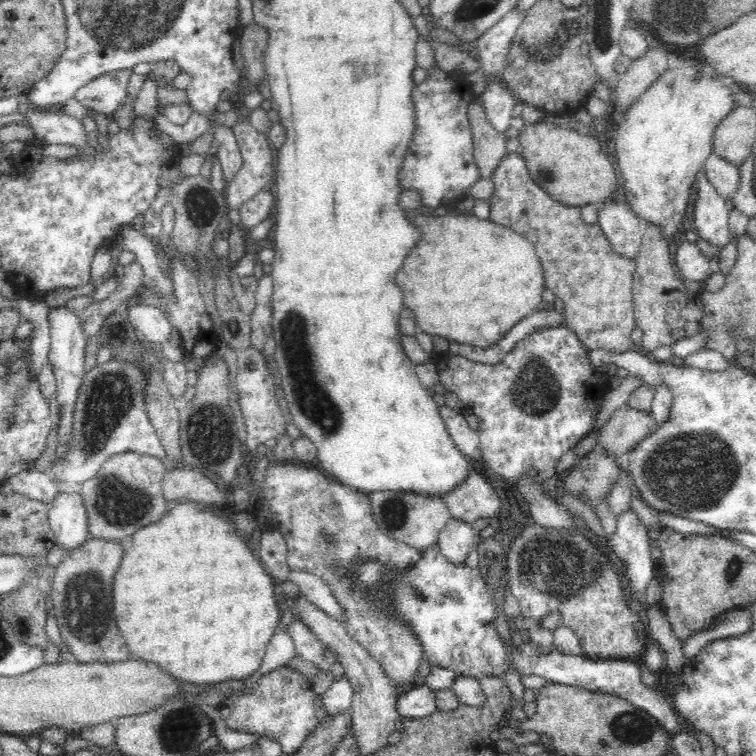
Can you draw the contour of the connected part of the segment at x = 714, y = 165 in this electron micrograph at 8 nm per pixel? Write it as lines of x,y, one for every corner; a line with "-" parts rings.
712,152
703,162
702,172
707,176
710,183
724,199
733,200
740,180
740,169
738,165
730,164
720,155

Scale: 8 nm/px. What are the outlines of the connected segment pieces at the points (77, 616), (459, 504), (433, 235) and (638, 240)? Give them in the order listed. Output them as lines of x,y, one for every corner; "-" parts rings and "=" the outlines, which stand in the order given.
103,537
89,538
82,546
64,551
51,588
54,614
61,638
76,663
117,663
130,659
113,613
113,582
124,558
126,542
=
472,470
464,483
443,496
453,518
472,524
478,518
491,519
502,508
502,500
486,479
484,472
=
458,213
442,216
414,215
409,217
409,222
421,232
421,236
418,238
417,243
409,249
408,254
402,261
401,268
397,270
394,276
394,282
401,288
403,304
413,313
416,325
418,328
422,329
422,332
431,336
441,336
446,339
448,343
456,342
457,344
468,344
469,346
476,346
477,348
488,348
488,346
496,344
498,340
502,340
506,332
508,332
516,322
520,322
522,318
538,312
542,309
542,304
546,304
545,301
542,300
542,291
546,287
545,274
543,273
539,256
535,251
535,246
528,239
514,232
511,228
500,226
488,219
478,219
474,214
463,216
=
622,195
598,207
598,223
616,254
637,258
643,242
643,225

